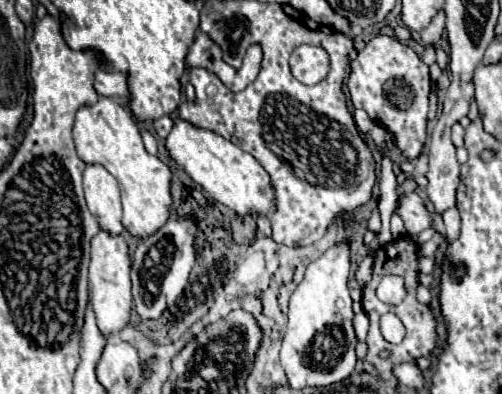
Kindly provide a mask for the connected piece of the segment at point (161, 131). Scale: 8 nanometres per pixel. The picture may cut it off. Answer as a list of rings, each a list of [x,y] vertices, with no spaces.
[[[159,117],[157,121],[153,121],[152,127],[158,137],[165,139],[173,127],[173,119],[171,117]]]

